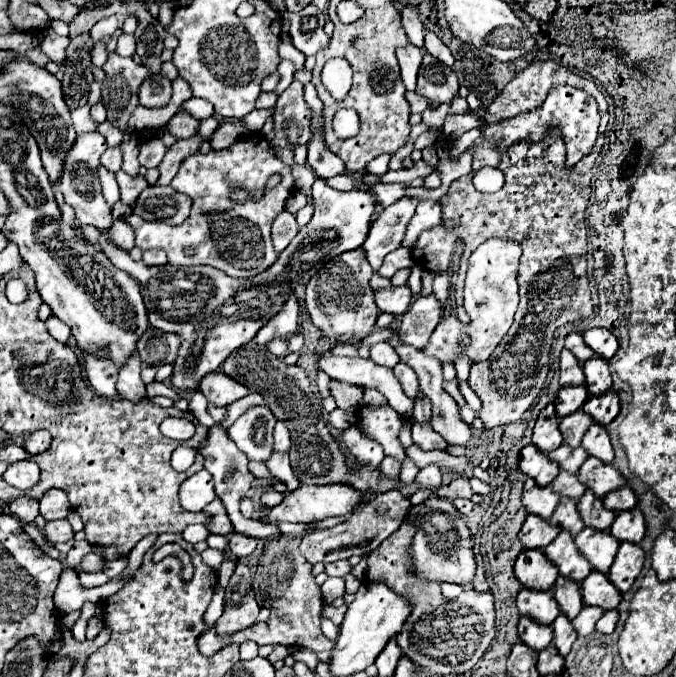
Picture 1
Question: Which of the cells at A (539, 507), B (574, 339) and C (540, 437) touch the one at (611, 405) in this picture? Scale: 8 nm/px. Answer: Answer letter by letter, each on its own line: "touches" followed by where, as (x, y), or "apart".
A: apart
B: apart
C: apart

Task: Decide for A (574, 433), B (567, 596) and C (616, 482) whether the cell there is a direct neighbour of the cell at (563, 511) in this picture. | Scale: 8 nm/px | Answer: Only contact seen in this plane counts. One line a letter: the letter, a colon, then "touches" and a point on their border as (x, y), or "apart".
A: apart
B: apart
C: apart

